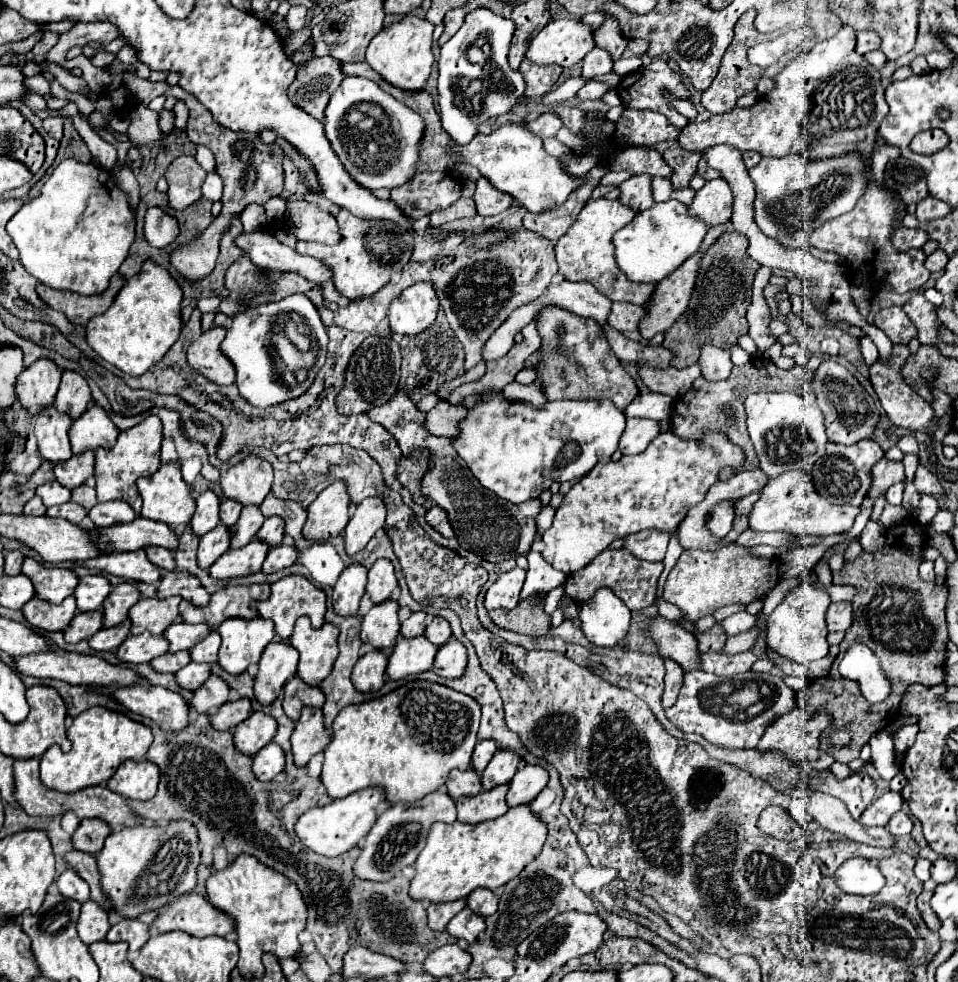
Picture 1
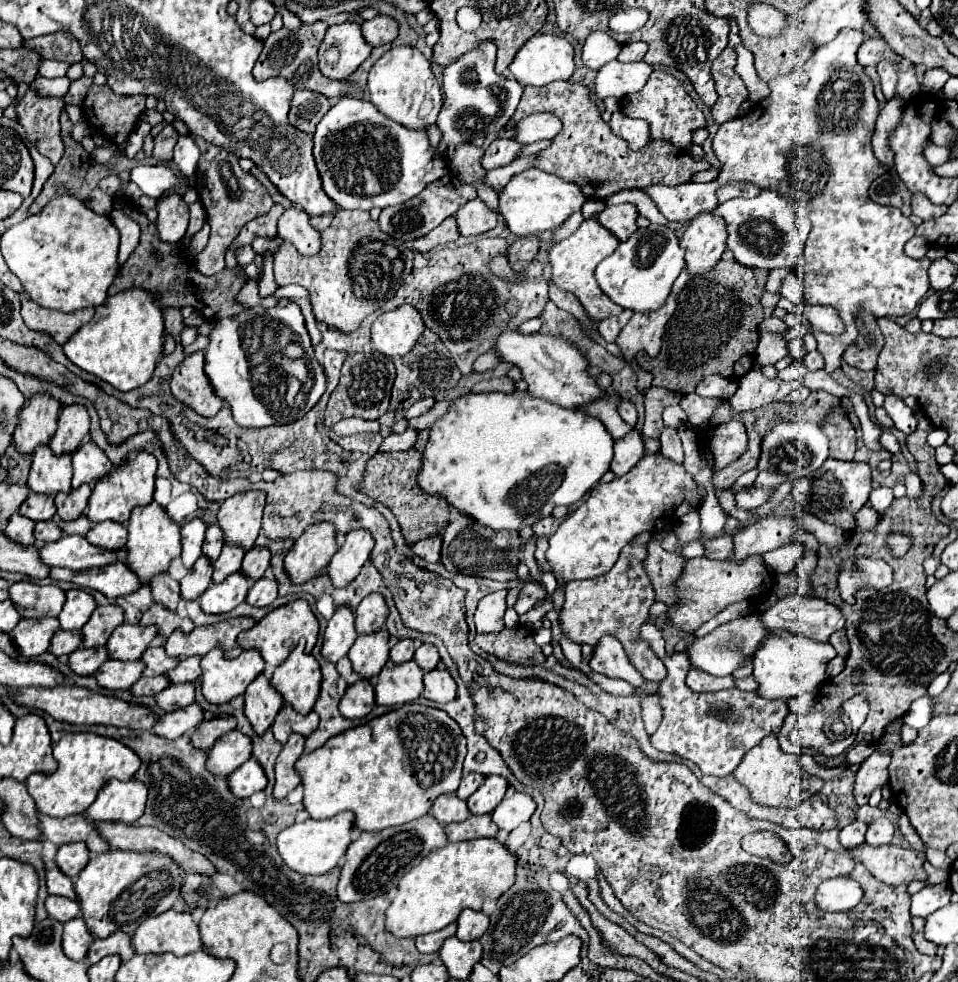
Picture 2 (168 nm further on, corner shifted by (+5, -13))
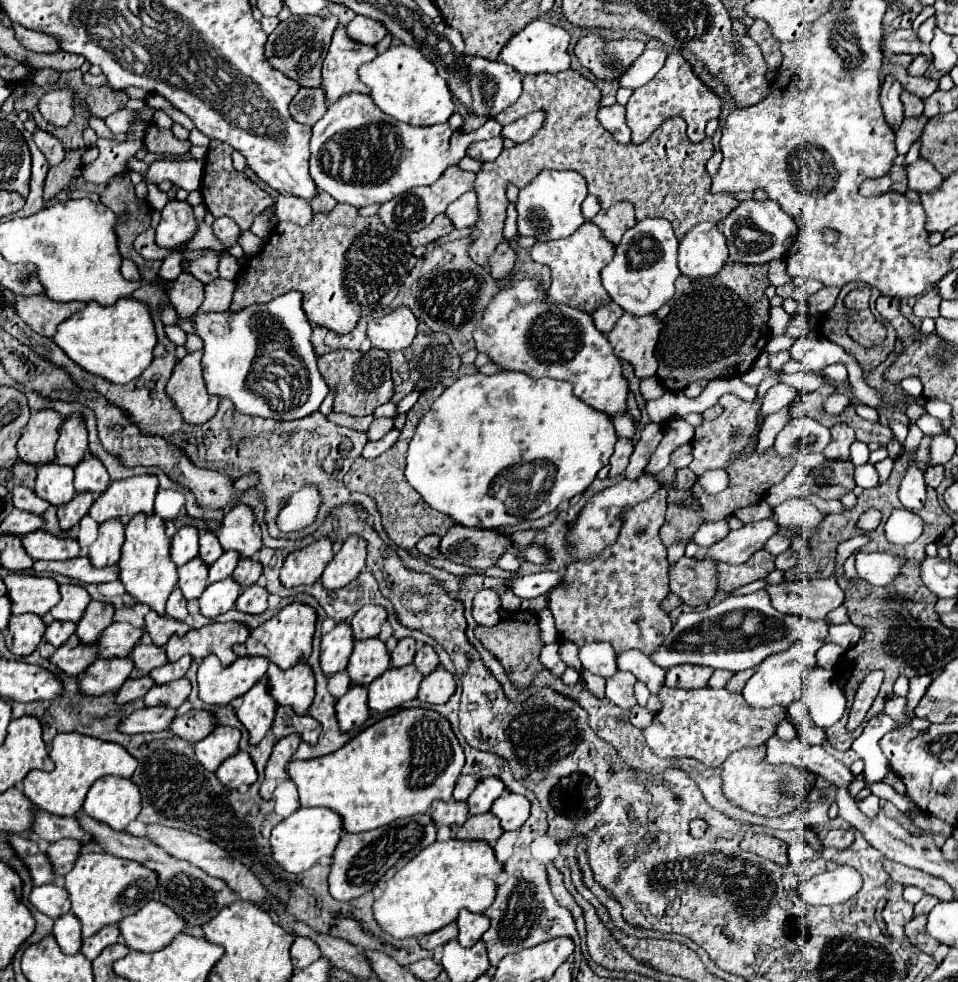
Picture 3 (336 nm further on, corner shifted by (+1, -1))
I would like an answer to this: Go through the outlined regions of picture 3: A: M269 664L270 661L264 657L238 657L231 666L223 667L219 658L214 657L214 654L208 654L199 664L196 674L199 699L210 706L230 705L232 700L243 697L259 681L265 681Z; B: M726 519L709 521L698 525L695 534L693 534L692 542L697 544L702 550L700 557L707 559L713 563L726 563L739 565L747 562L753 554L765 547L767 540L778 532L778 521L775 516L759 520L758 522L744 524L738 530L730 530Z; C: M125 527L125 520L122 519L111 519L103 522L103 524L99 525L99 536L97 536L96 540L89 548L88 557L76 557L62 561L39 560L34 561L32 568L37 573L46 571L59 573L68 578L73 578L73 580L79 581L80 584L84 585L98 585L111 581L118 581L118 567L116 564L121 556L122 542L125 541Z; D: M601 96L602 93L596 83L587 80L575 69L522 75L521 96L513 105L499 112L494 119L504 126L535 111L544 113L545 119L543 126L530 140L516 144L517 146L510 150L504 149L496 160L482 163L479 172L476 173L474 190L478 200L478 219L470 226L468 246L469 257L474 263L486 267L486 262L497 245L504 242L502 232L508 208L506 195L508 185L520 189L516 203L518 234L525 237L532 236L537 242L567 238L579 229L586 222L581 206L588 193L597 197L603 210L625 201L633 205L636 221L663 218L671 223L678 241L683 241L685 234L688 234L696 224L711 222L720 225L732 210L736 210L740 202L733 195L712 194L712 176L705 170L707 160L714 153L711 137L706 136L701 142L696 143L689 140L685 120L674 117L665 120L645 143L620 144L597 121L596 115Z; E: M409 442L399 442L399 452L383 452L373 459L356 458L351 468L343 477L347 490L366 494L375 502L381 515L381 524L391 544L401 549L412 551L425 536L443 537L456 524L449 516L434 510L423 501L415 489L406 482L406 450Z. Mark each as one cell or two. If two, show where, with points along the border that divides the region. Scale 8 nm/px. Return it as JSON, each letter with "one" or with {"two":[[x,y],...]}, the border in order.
{"A":"one","B":{"two":[[730,530],[721,539],[718,539],[702,550]]},"C":{"two":[[88,557],[89,561],[98,568],[115,565]]},"D":{"two":[[520,189],[543,169],[573,169],[586,182],[588,192]]},"E":"one"}

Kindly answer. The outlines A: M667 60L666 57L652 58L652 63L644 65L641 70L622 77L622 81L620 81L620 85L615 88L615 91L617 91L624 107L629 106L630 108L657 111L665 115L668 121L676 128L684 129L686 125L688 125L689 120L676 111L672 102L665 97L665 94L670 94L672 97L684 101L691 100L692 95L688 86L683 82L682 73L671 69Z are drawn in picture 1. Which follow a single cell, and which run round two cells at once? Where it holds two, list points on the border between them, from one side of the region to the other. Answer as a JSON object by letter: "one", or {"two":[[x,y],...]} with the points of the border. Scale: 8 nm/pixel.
{"A":"one"}

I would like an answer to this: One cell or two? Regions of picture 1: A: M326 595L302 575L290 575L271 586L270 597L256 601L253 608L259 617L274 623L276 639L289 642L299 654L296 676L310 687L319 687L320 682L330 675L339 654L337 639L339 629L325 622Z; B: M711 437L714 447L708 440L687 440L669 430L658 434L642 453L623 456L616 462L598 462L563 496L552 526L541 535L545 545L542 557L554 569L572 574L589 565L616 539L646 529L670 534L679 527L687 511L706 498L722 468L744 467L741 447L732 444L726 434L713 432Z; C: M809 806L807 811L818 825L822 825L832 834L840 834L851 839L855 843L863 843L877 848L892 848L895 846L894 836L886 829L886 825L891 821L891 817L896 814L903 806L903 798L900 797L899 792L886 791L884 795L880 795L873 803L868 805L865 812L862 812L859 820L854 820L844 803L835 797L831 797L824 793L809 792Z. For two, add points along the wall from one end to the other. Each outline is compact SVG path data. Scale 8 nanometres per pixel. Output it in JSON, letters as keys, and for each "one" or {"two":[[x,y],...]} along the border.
{"A":{"two":[[324,621],[320,627],[314,628],[310,621],[302,615],[294,623],[289,641]]},"B":"one","C":{"two":[[858,821],[866,825],[885,827]]}}

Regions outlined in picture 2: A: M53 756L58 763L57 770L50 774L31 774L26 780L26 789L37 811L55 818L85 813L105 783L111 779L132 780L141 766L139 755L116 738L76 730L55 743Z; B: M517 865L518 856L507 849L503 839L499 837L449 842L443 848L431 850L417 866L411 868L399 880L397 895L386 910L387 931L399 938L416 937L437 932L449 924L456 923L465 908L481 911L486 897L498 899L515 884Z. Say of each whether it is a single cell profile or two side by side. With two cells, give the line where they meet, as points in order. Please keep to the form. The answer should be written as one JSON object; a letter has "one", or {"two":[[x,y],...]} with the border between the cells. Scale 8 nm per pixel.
{"A":"one","B":"one"}

